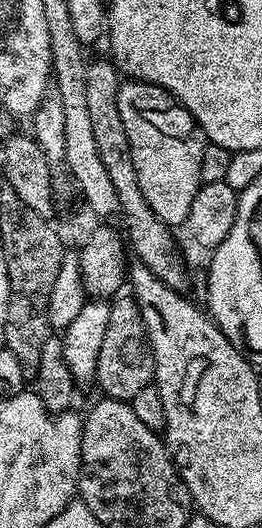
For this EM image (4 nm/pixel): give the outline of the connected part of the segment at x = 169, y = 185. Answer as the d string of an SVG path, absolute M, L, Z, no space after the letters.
M139 79L120 82L117 113L121 113L129 136L133 169L137 169L137 185L141 185L145 201L168 227L186 224L193 197L197 197L202 184L202 153L209 144L195 118L168 91Z

